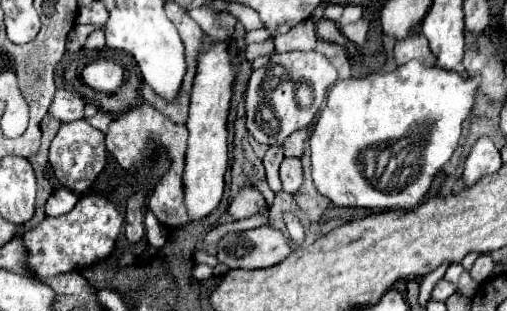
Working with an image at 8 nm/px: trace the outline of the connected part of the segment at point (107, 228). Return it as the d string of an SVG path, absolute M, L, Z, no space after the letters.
M83 195L77 205L61 217L45 217L41 225L25 233L23 241L29 251L29 269L33 275L57 275L63 271L81 271L91 263L105 259L119 237L123 217L111 201L99 195Z

